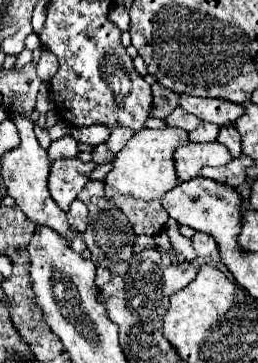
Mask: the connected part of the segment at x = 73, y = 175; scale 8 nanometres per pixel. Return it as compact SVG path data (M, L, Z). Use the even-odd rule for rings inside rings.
M99 145L95 149L93 159L89 163L81 163L77 157L55 161L51 165L51 173L49 173L49 191L51 191L53 201L63 211L67 211L69 203L77 197L77 193L89 181L93 169L107 161L113 161L113 153L105 145Z

